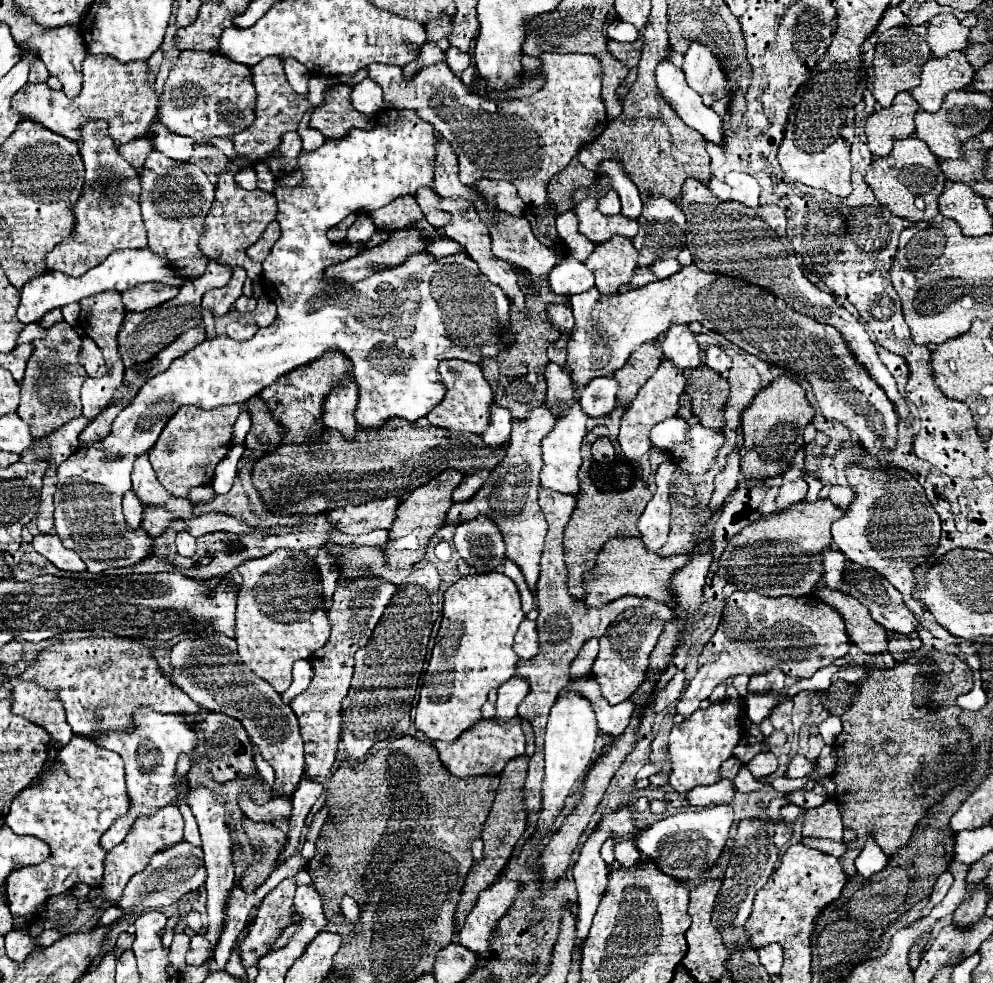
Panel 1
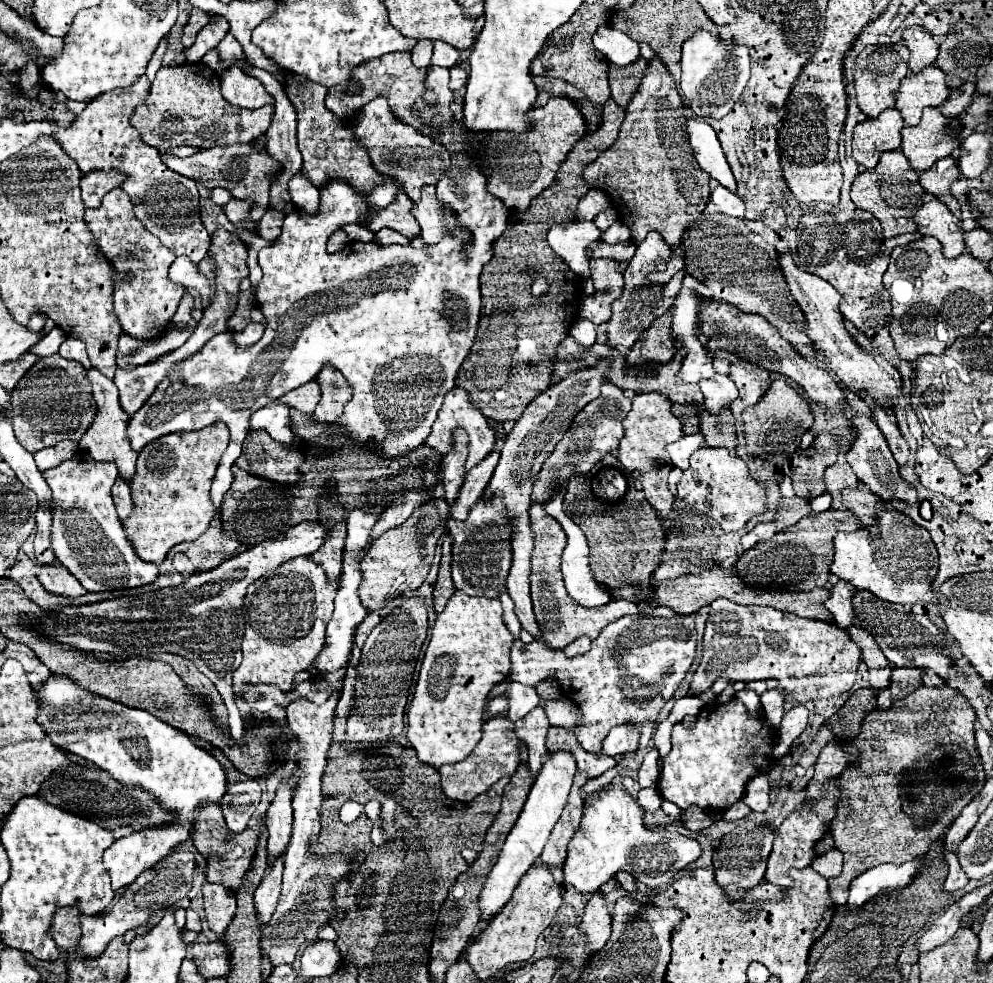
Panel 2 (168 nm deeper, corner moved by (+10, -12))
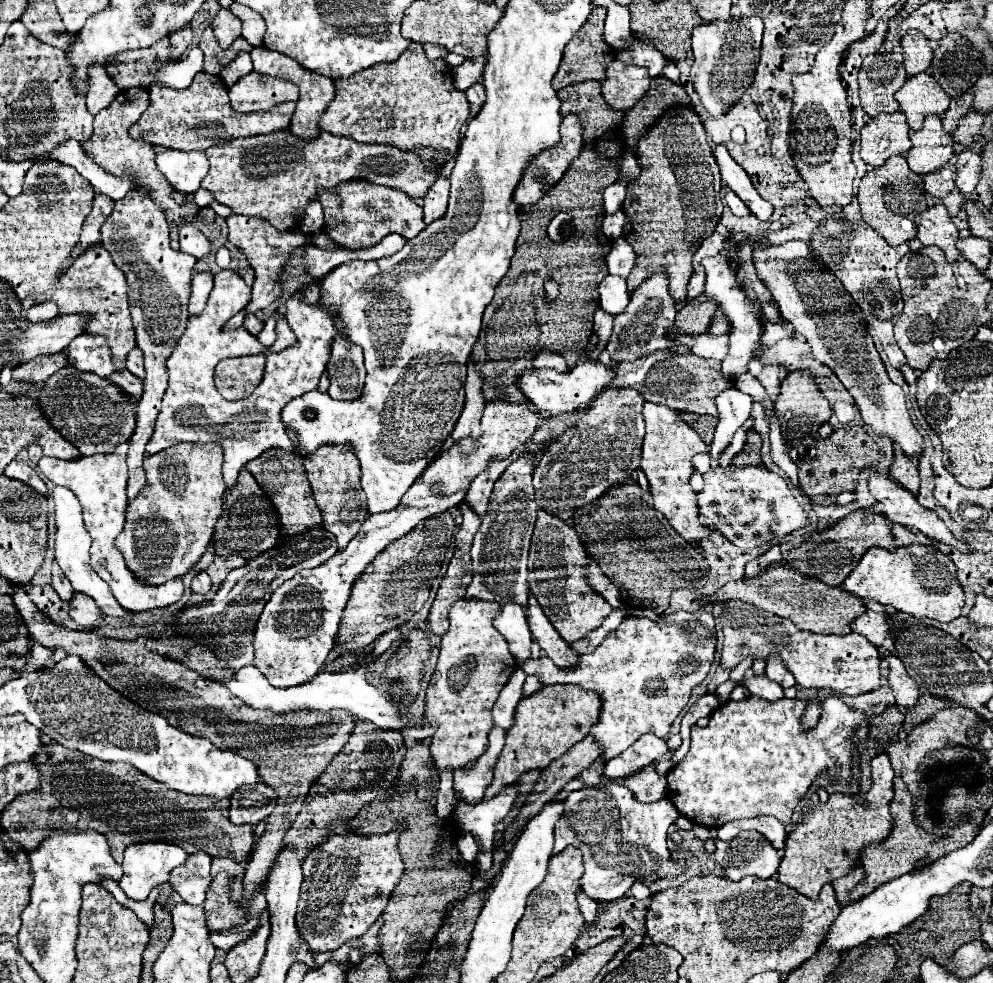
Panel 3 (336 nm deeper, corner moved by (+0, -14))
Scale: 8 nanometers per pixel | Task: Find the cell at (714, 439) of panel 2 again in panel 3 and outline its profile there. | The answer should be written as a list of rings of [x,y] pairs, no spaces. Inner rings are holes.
[[[750,431],[748,433],[748,441],[742,449],[742,453],[736,455],[734,459],[734,465],[736,467],[746,467],[746,465],[756,465],[756,467],[762,467],[762,453],[760,453],[760,447],[762,447],[762,439],[756,431]]]

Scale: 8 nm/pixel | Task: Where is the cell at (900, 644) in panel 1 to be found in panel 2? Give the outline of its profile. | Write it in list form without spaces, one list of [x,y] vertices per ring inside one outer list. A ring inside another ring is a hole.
[[[892,667],[892,681],[890,681],[892,701],[910,695],[922,683],[922,673],[924,671],[918,667],[898,667],[898,669]]]

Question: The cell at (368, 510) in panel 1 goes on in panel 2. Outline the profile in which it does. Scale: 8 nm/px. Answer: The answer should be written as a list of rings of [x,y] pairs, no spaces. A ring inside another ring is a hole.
[[[304,521],[294,527],[290,527],[282,537],[262,541],[254,547],[250,547],[244,553],[234,555],[232,559],[220,563],[212,571],[190,575],[184,583],[174,587],[164,587],[158,591],[148,591],[136,597],[116,597],[116,599],[104,599],[98,603],[88,605],[64,605],[54,607],[46,611],[46,617],[42,621],[36,621],[30,625],[40,637],[48,641],[58,641],[60,645],[70,645],[74,649],[82,649],[84,653],[110,653],[118,657],[148,657],[152,653],[174,653],[180,657],[190,659],[196,663],[196,667],[212,679],[218,693],[222,695],[228,709],[236,707],[236,697],[232,691],[232,673],[238,669],[242,661],[240,641],[244,637],[244,619],[242,619],[242,599],[246,595],[246,587],[250,581],[256,581],[258,577],[268,575],[270,569],[276,569],[284,561],[290,561],[300,555],[312,555],[318,547],[324,545],[328,535],[328,527],[322,521]]]

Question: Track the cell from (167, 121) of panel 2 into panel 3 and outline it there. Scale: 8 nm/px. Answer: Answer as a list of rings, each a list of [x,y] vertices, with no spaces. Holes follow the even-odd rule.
[[[200,71],[188,89],[172,89],[166,85],[150,85],[150,105],[142,113],[136,125],[130,127],[132,139],[144,139],[152,145],[162,145],[168,149],[180,151],[206,151],[212,145],[226,143],[236,137],[250,137],[258,133],[270,133],[276,129],[286,129],[290,125],[296,103],[276,105],[268,111],[260,111],[256,115],[240,115],[232,111],[228,99],[228,87],[216,75],[208,75]]]

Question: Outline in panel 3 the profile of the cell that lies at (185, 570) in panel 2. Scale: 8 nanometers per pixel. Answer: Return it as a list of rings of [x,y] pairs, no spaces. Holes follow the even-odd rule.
[[[200,573],[192,581],[192,591],[198,595],[206,595],[210,591],[210,587],[212,587],[212,579],[208,577],[208,573]]]

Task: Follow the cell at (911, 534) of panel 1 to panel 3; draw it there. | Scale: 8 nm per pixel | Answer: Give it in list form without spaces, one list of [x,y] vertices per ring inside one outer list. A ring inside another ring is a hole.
[[[924,545],[898,547],[896,551],[886,551],[882,547],[868,549],[864,553],[862,561],[858,563],[858,567],[842,583],[842,589],[846,589],[848,593],[852,593],[856,597],[862,597],[862,599],[872,599],[872,601],[882,603],[882,605],[892,605],[896,611],[906,613],[910,617],[916,617],[916,619],[930,617],[930,619],[936,619],[940,623],[954,621],[956,617],[960,617],[960,611],[964,607],[964,591],[956,579],[956,567],[954,567],[952,559],[944,553],[940,553],[938,549],[932,551],[930,547],[924,547]]]

